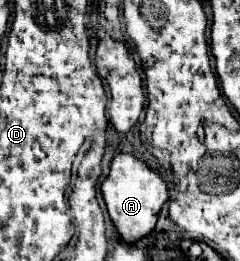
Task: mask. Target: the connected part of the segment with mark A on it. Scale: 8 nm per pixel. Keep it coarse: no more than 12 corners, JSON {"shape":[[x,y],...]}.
{"shape":[[133,155],[113,157],[101,191],[125,243],[153,231],[169,197]]}

